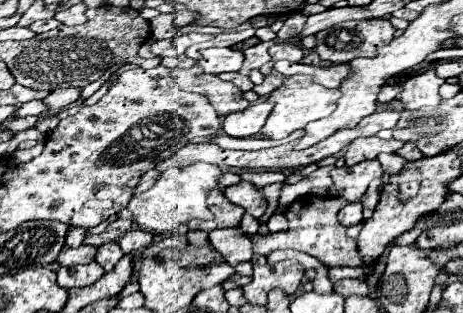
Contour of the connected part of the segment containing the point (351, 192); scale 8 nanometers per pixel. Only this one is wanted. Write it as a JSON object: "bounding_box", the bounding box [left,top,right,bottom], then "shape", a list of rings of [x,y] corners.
{"bounding_box":[330,159,382,201],"shape":[[[372,159],[354,167],[334,167],[330,171],[330,177],[334,181],[332,187],[338,191],[340,197],[344,197],[346,201],[360,201],[368,185],[376,177],[382,177],[382,165]]]}

